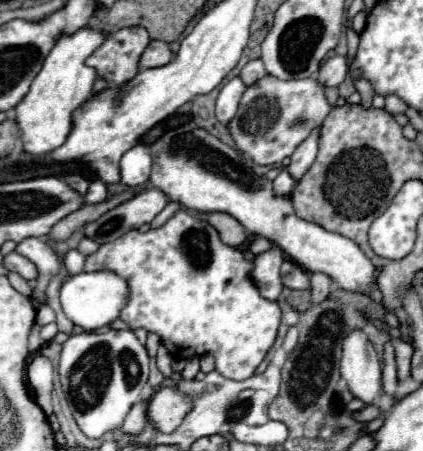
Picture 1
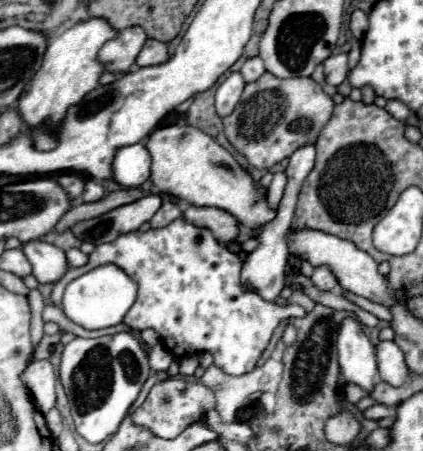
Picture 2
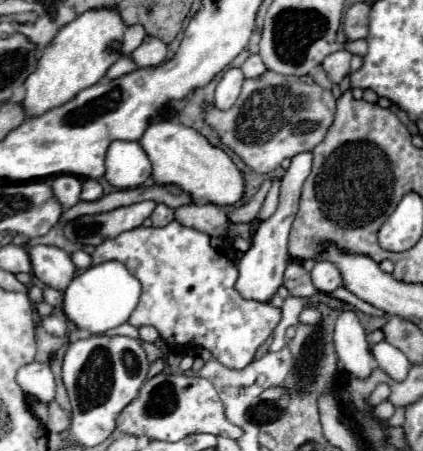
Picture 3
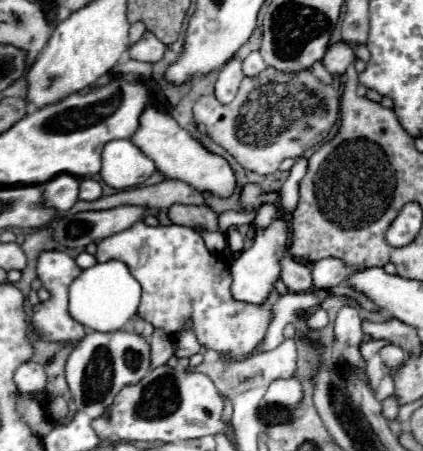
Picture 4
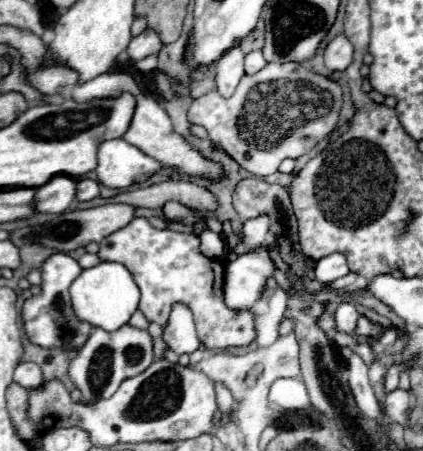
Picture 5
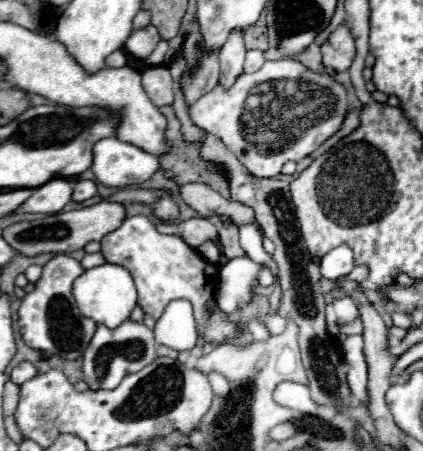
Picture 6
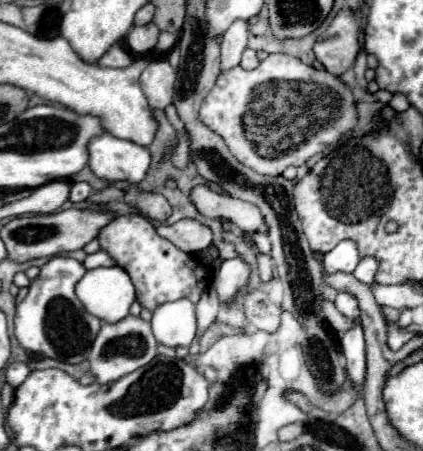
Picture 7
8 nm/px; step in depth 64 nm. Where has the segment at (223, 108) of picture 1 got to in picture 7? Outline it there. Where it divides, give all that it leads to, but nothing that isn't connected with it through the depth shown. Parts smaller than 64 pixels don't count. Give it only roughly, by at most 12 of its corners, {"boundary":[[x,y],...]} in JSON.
{"boundary":[[236,20],[222,36],[222,70],[240,66],[248,22]]}

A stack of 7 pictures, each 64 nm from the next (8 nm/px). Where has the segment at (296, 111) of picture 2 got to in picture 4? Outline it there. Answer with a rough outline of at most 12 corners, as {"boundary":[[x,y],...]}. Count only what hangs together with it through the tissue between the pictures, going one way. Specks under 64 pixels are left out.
{"boundary":[[266,68],[232,104],[204,96],[208,136],[274,174],[330,134],[334,86]]}

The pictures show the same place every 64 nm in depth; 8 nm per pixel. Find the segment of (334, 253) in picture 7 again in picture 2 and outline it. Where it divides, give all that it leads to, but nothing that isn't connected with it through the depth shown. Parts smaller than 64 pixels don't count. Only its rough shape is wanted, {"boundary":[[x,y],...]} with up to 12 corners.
{"boundary":[[316,268],[312,282],[318,290],[332,290],[338,280],[328,268]]}

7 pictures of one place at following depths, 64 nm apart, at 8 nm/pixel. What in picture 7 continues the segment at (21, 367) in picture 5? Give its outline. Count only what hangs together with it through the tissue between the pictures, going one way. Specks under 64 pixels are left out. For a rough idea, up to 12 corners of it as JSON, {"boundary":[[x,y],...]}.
{"boundary":[[14,362],[6,370],[6,382],[14,388],[28,378],[30,366]]}

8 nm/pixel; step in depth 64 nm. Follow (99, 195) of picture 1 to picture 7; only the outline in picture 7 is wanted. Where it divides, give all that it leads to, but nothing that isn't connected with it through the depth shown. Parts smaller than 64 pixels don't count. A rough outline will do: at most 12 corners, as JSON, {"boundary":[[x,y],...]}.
{"boundary":[[74,182],[70,202],[84,202],[92,194],[88,182]]}

